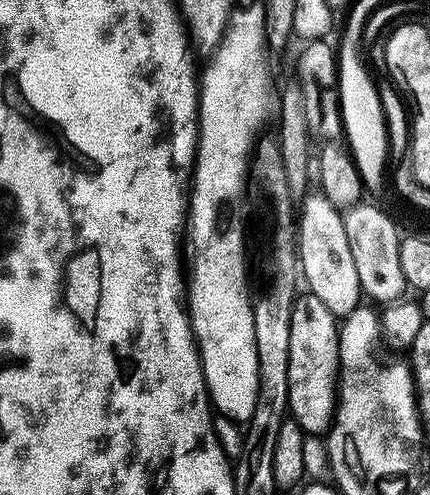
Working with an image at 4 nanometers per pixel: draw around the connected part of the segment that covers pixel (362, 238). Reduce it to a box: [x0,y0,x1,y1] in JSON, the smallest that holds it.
[343,201,409,305]

